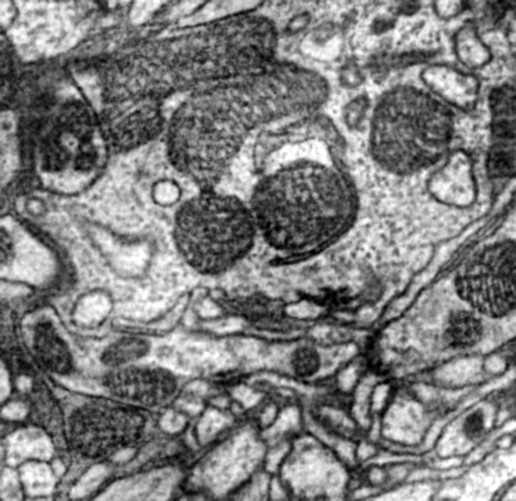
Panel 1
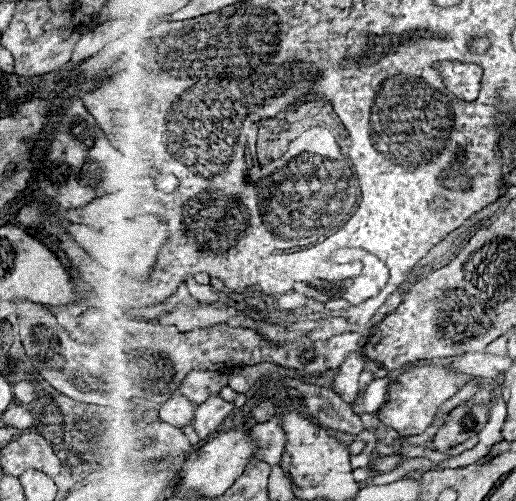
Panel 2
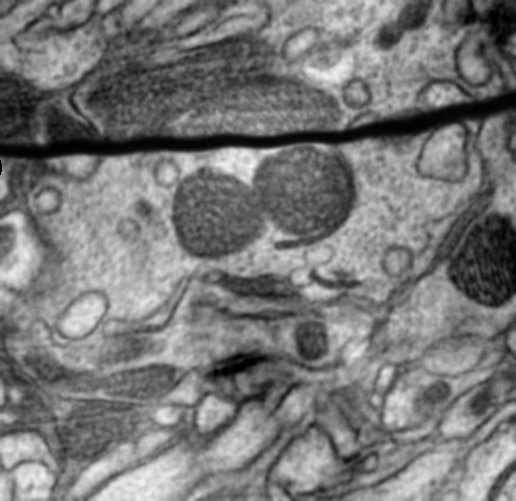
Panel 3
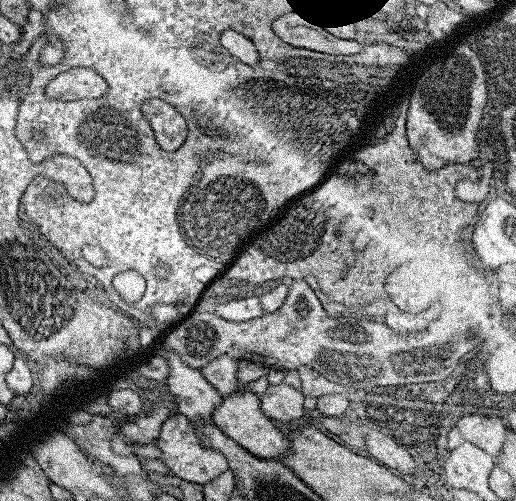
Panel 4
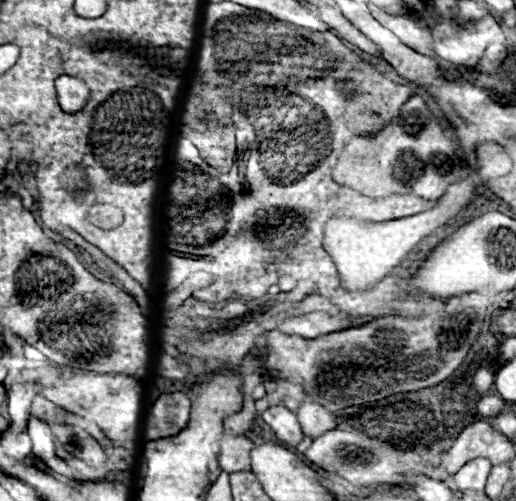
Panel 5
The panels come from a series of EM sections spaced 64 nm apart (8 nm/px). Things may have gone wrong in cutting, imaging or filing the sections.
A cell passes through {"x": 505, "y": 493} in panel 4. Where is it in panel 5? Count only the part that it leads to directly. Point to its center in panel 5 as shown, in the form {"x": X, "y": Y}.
{"x": 496, "y": 480}

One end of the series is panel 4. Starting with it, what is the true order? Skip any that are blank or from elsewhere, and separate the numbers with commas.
4, 3, 1, 2, 5

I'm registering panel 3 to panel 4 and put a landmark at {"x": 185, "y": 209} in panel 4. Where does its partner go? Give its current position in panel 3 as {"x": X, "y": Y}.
{"x": 342, "y": 183}

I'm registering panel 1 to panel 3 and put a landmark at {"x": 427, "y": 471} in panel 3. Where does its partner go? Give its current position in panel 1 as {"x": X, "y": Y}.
{"x": 426, "y": 487}

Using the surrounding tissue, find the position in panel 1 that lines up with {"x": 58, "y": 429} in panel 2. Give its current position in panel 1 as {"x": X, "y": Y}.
{"x": 59, "y": 419}

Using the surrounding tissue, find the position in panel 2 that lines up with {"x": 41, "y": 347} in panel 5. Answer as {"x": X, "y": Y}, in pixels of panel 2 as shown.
{"x": 492, "y": 335}

